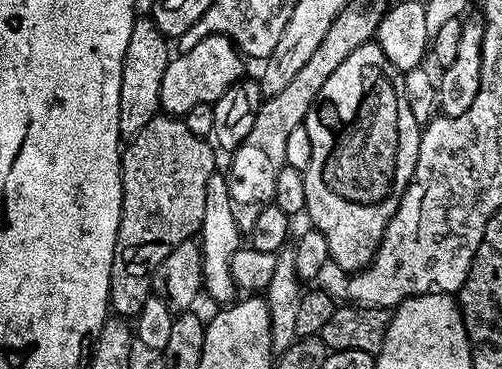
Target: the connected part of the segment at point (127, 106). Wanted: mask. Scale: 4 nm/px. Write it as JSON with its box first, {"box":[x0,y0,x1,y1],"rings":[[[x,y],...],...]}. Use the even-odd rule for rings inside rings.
{"box":[119,18,171,137],"rings":[[[134,18],[131,41],[127,41],[127,53],[123,57],[123,73],[119,89],[119,129],[122,136],[132,137],[161,111],[161,86],[163,73],[171,58],[171,43],[153,24],[152,18]]]}

